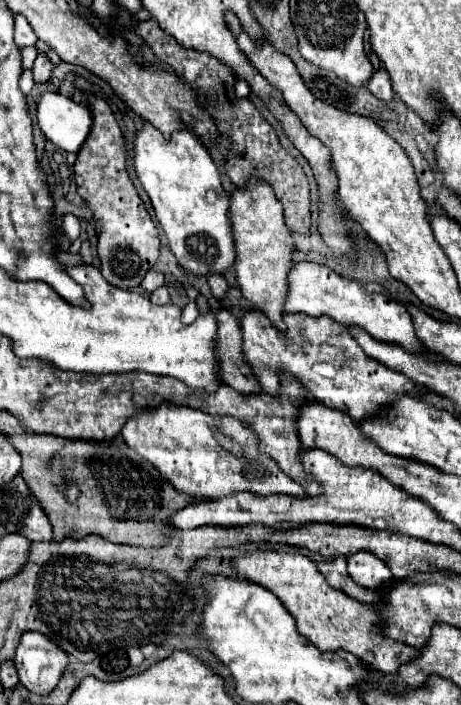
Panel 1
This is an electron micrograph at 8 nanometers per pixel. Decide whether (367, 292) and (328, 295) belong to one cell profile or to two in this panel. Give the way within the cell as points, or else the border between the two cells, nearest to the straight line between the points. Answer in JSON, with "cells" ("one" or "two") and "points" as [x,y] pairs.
{"cells":"one","points":[[351,309]]}

